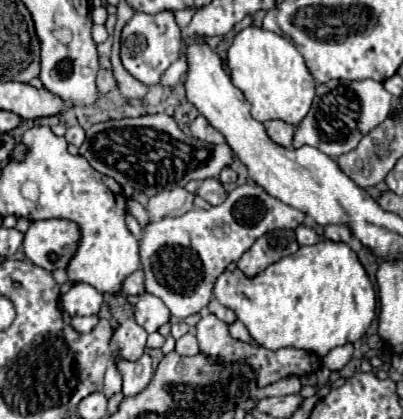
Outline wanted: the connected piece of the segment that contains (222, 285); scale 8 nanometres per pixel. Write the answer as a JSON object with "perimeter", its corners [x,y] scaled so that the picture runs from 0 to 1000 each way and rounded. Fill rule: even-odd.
{"perimeter":[[[819,573],[749,587],[734,606],[655,644],[655,749],[630,749],[630,730],[650,716],[645,683],[615,683],[596,644],[546,654],[531,683],[531,711],[586,745],[591,764],[645,826],[665,835],[725,826],[789,850],[809,850],[824,831],[893,811],[933,754],[928,683],[883,601],[854,578]]]}

